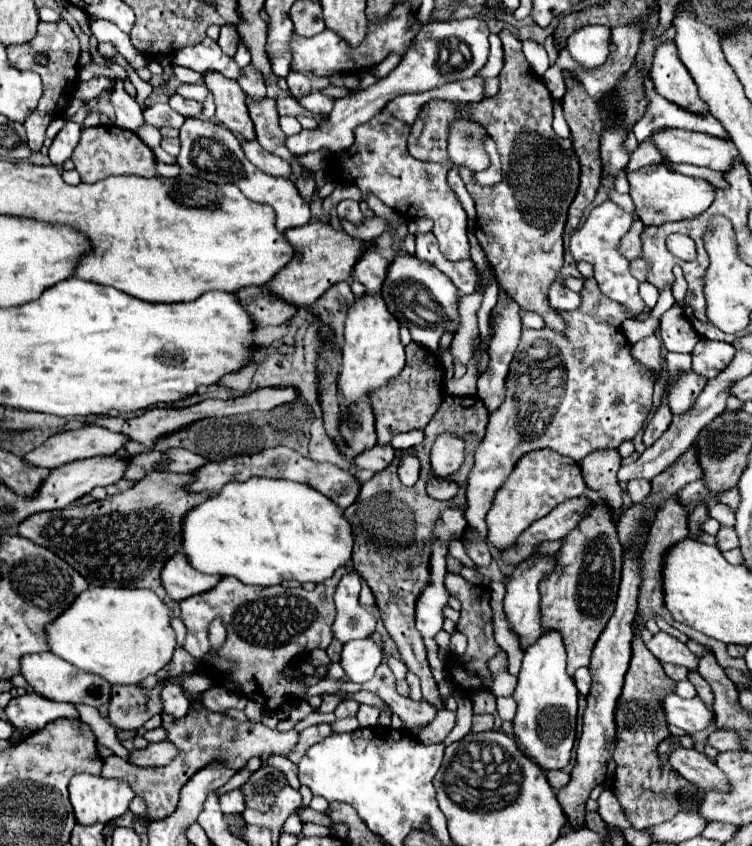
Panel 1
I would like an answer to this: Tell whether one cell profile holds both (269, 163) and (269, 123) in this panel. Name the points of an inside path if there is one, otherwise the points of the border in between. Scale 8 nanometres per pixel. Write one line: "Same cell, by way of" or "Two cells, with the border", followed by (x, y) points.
Two cells, with the border (256, 140), (261, 144), (261, 147), (290, 163), (292, 175), (289, 178)

